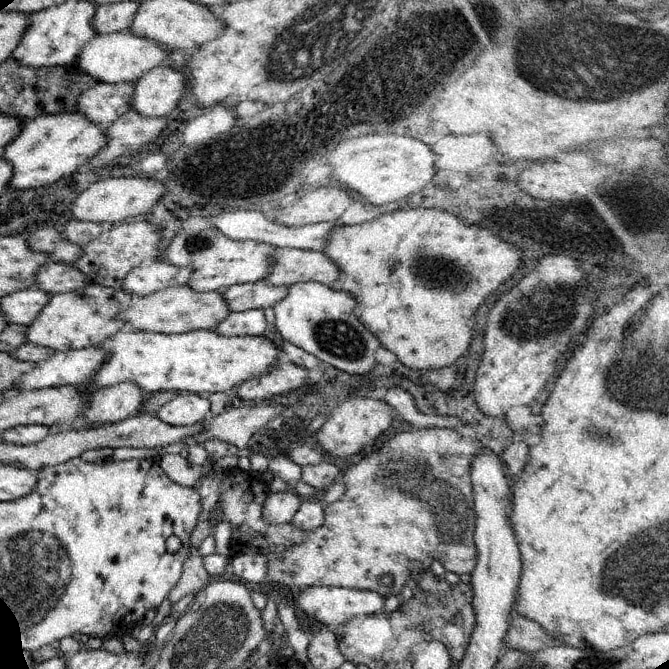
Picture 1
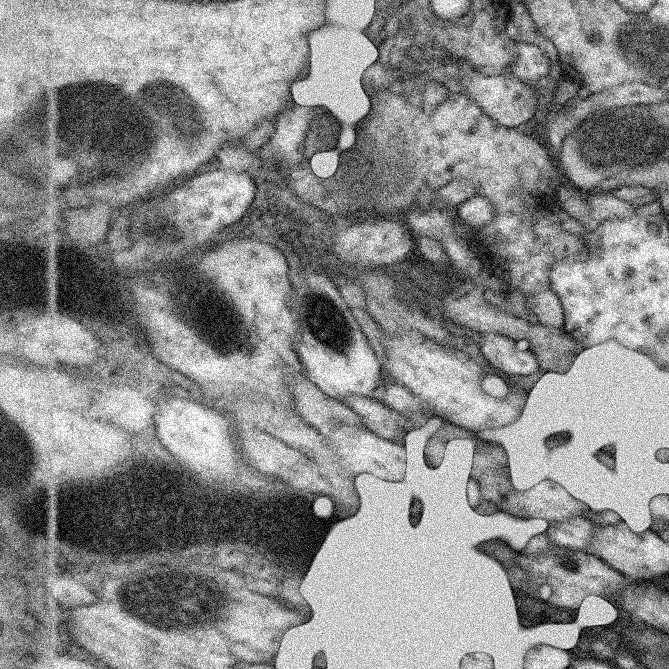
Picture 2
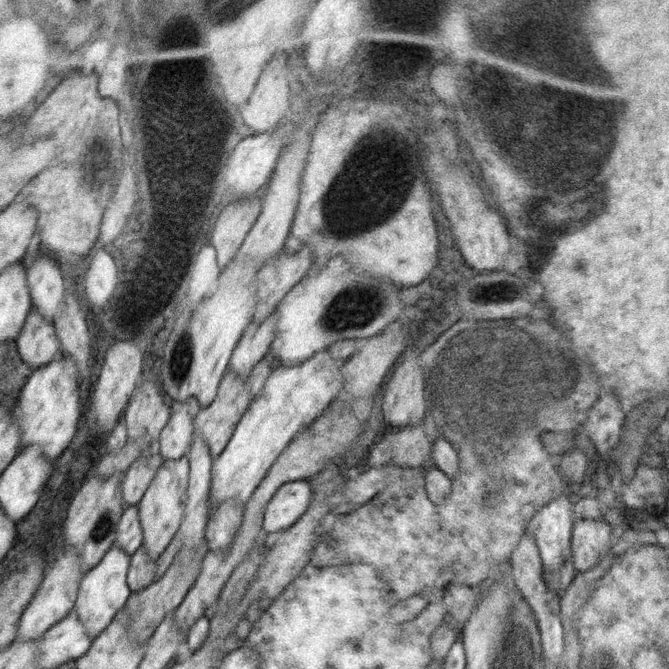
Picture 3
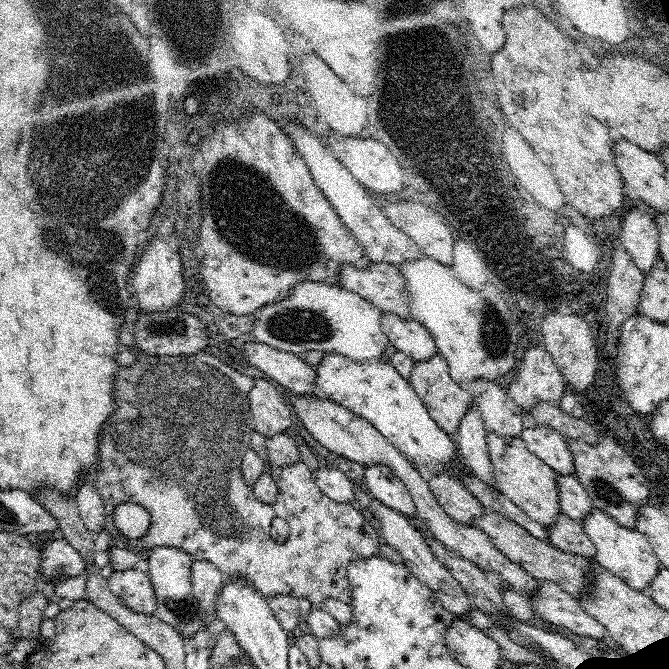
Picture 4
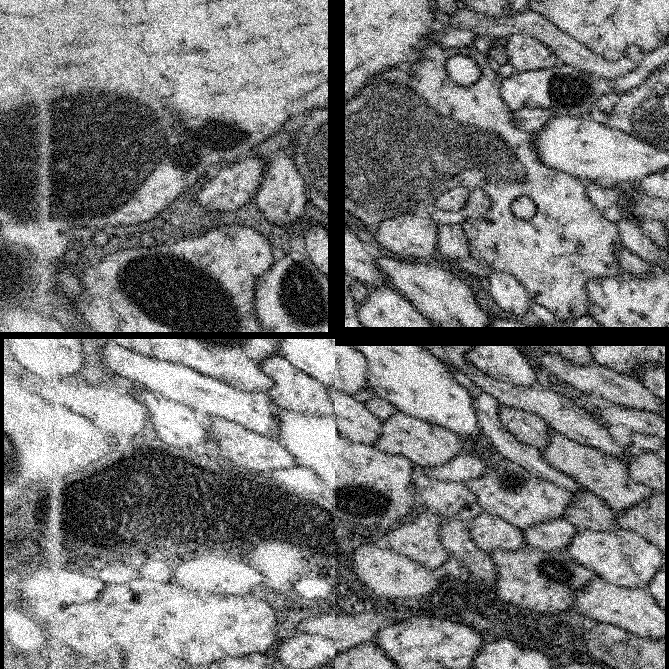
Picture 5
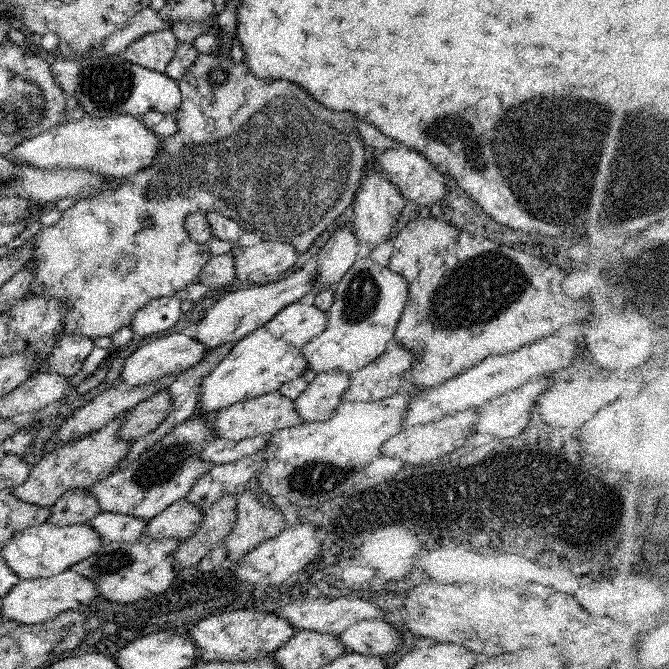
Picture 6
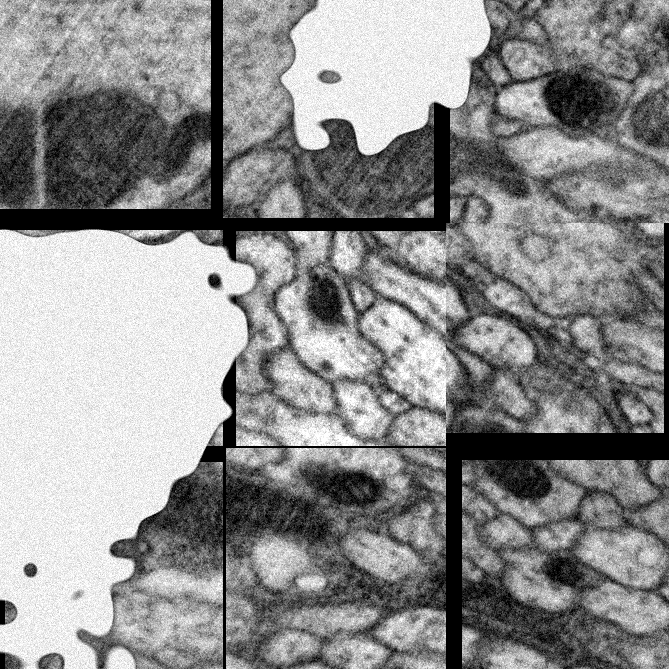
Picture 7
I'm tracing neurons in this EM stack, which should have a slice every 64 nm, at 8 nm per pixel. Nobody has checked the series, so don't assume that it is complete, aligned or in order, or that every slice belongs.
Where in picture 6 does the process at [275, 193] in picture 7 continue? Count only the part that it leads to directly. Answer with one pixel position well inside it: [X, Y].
[376, 208]

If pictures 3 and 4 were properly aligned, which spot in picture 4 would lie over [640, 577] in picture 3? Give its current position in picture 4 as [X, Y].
[87, 635]

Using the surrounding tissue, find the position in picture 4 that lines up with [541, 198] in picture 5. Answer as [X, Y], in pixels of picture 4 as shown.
[277, 553]

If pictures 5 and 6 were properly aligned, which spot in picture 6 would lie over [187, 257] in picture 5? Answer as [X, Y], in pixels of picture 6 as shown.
[467, 254]

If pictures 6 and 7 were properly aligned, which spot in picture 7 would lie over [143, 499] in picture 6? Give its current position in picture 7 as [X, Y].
[539, 509]

